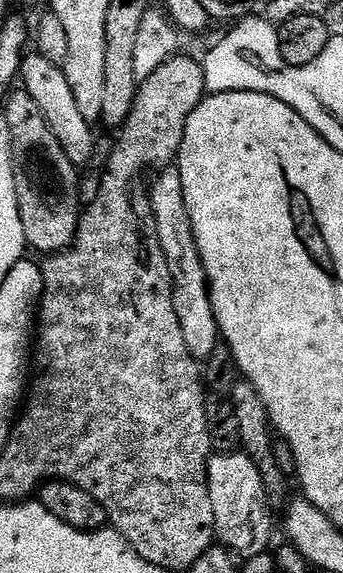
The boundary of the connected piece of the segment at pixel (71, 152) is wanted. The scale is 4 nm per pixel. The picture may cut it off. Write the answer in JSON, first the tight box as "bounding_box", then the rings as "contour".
{"bounding_box":[18,50,97,165],"contour":[[[32,50],[24,57],[18,80],[23,91],[28,92],[34,102],[38,102],[38,110],[42,110],[42,118],[46,118],[54,138],[58,138],[58,146],[66,150],[66,158],[70,158],[74,165],[87,165],[95,148],[97,133],[92,130],[90,121],[82,118],[78,105],[74,103],[74,93],[70,90],[70,82],[66,82],[63,67],[49,62],[48,59],[42,58],[39,52]]]}

